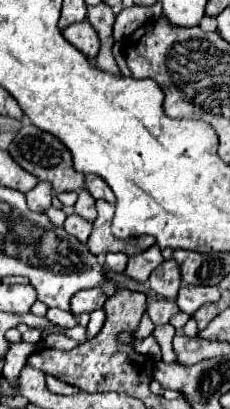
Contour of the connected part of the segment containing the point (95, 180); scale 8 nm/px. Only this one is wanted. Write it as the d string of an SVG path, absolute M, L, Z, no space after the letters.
M87 175L85 185L87 185L89 193L91 193L95 199L105 199L105 201L111 203L111 205L115 203L115 195L113 195L111 187L109 187L101 177L97 177L97 175Z

